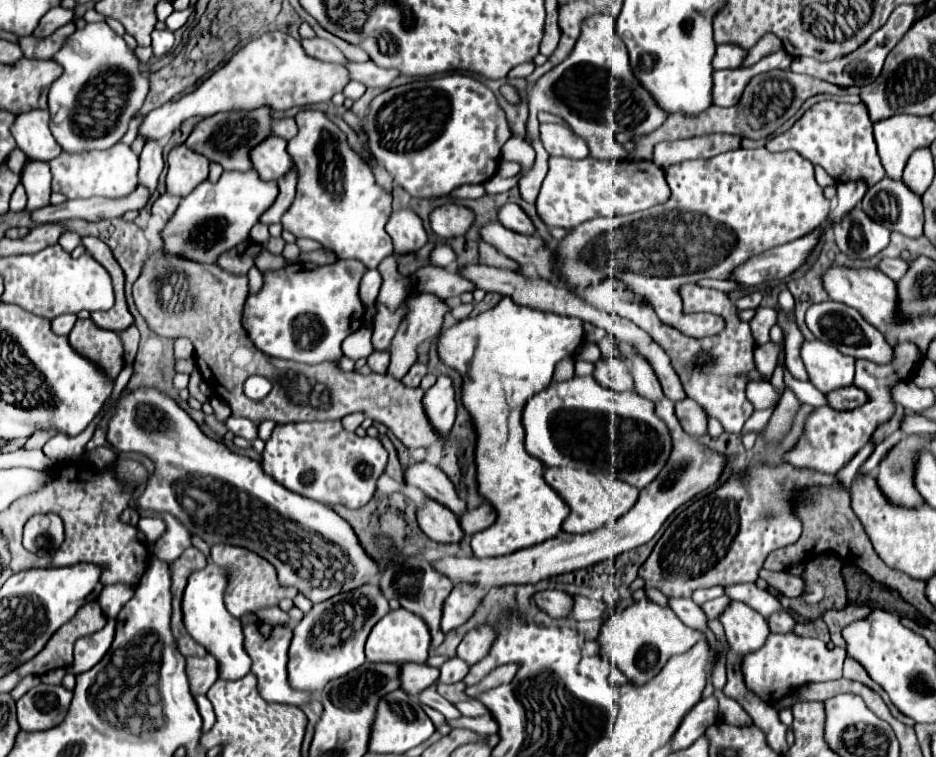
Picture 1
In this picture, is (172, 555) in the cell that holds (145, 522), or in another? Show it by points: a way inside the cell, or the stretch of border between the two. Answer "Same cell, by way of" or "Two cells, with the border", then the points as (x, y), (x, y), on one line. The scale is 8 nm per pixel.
Two cells, with the border (140, 516), (163, 519), (163, 522), (165, 522), (167, 527), (166, 532), (157, 540), (157, 542), (155, 542), (154, 544), (147, 544)

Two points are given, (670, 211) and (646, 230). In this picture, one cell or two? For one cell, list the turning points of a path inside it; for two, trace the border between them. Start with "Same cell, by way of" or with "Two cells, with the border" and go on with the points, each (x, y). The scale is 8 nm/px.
Same cell, by way of (658, 220)

